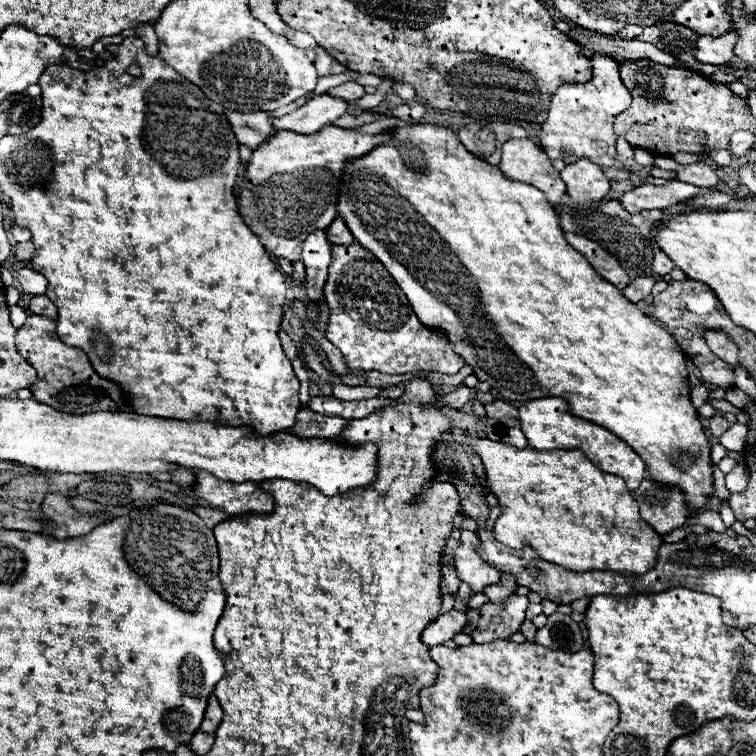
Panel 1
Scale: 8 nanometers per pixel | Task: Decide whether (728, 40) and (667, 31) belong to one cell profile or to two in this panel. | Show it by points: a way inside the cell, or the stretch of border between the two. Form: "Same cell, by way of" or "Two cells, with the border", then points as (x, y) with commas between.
Two cells, with the border (699, 35), (698, 41), (696, 42), (696, 51), (694, 54), (694, 58), (697, 60), (697, 63), (714, 65), (720, 68)

